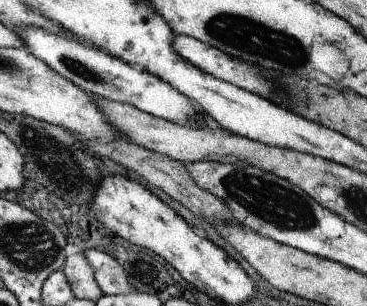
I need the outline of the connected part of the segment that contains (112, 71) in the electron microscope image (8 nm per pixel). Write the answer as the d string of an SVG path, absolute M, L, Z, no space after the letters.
M23 26L16 28L17 36L21 36L25 50L42 59L47 66L53 67L63 78L69 78L78 87L82 87L93 96L97 95L113 102L129 104L153 116L167 119L171 122L183 122L183 125L197 127L206 113L191 102L182 91L175 90L166 79L148 74L141 68L132 67L130 63L109 55L106 51L91 48L80 42L63 38L58 34L49 34L37 26Z

